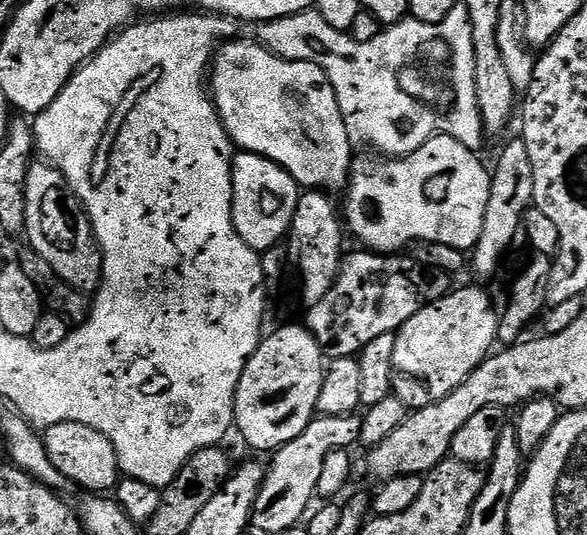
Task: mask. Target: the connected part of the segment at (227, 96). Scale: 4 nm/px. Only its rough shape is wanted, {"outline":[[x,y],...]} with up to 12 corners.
{"outline":[[219,46],[208,87],[235,148],[299,188],[345,188],[325,66]]}

